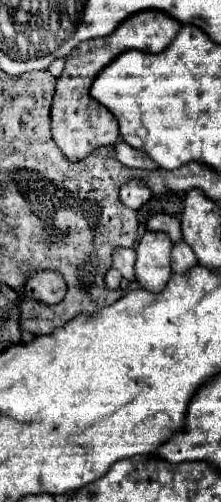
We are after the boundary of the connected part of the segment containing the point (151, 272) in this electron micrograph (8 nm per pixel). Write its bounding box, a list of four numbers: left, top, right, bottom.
[137,232,173,292]

